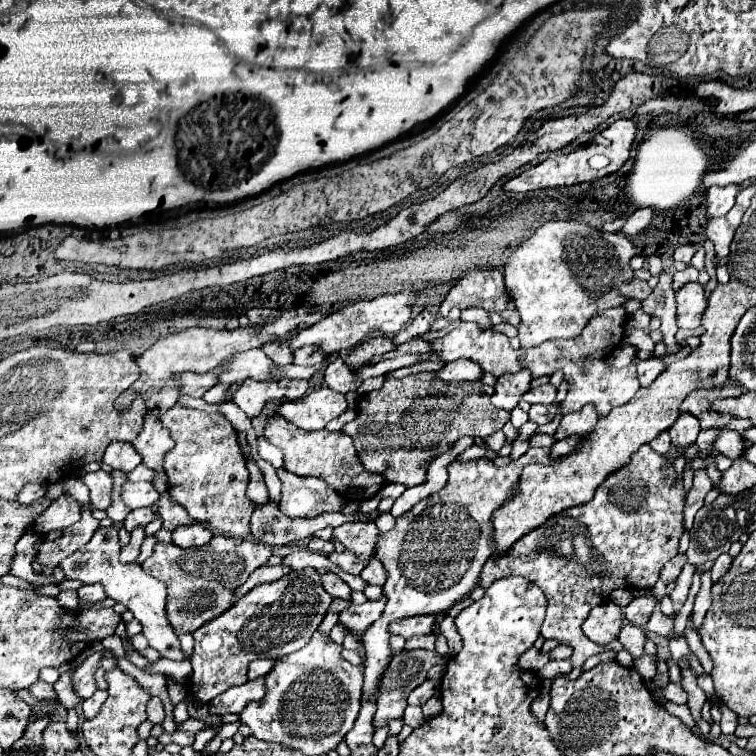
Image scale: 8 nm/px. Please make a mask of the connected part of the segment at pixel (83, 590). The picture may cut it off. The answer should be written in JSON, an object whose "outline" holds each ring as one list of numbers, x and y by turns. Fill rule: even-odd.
{"outline":[[101,584,81,586,81,588,77,590,77,594,79,594,79,598,81,598,83,602,101,602,101,600,107,598,107,596,105,596,105,590,103,590]]}

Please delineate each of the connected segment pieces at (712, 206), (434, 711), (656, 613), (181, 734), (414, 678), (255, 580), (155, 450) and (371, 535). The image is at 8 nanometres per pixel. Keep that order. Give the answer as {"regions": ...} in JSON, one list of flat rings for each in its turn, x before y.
{"regions":[[[729,184,729,186,711,186,707,190,707,214,713,216,723,216,731,210,735,204,735,196,739,194,741,184]],[[433,696,433,698,429,698,429,702,423,704,423,716,425,718,433,718,433,716,437,716,441,712,441,708,443,708,441,700,437,696]],[[657,603,657,606,654,608,649,621,647,622,645,629,648,633,658,634,671,640,673,638,679,637,673,631,674,620,666,617]],[[175,730,173,734,161,734,159,736,159,742,175,742,179,746,193,744,193,740,195,740,195,734,193,732,185,732,185,730]],[[403,650,403,652,397,652,393,656,393,662,389,664,389,670,385,670,383,680,381,680,381,694,377,698,377,712,375,712,375,718,373,718,375,728,381,728,387,722,391,722,393,718,403,716,409,692,413,688,417,688,427,678,427,672,429,672,431,666,443,664,445,658,447,656,439,656,435,650,409,650,409,652]],[[277,564,277,566,261,566,261,568,257,568,257,570,247,578,245,584,241,584,239,588,235,588,235,598,239,600,239,598,243,598,251,588,255,588,255,586,259,586,259,584,265,584,265,582,275,582,275,580,279,580,281,576,289,574,289,572,291,572,291,570,289,570,289,568,283,568,281,564]],[[153,408,145,416,145,426,139,436,133,440,135,450,143,456,143,464,151,470,163,470,163,454,173,448,169,430,159,422,159,408]],[[347,522,335,528,333,538,337,538,347,550,355,552,359,560,371,558,377,542,377,526,375,522]]]}

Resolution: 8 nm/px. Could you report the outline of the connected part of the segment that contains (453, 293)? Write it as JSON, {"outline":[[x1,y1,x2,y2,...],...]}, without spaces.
{"outline":[[499,268,471,270,453,284,449,294,441,302,439,314,445,318,453,306,457,306,459,310,477,306,483,310,503,312,507,308,507,300,509,296]]}

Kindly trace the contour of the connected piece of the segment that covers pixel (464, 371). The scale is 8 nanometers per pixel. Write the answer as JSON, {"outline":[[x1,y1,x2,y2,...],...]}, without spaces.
{"outline":[[460,358,448,362,441,370,435,372,445,382,461,382,461,380,479,380,481,368,471,360]]}

